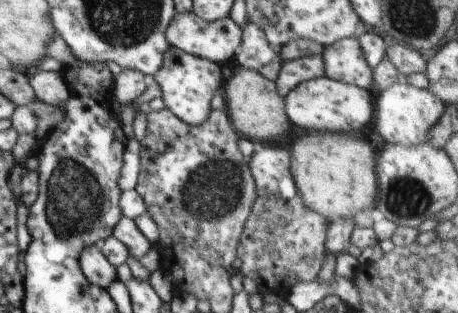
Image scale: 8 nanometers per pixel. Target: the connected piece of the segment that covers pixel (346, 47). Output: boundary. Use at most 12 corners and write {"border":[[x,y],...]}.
{"border":[[357,38],[326,46],[329,79],[366,90],[373,69]]}

